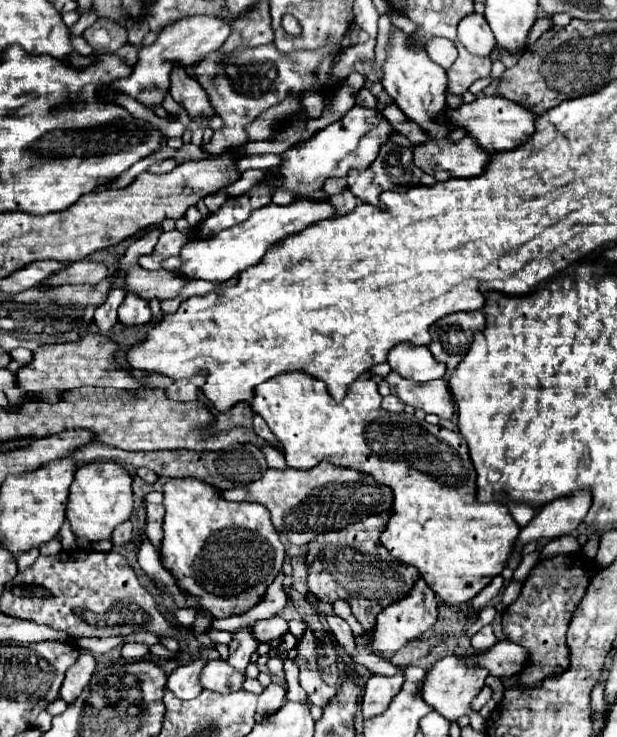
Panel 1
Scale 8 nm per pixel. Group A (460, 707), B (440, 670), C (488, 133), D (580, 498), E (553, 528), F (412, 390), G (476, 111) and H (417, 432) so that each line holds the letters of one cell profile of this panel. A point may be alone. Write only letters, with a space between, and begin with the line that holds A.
A B
C G
D E
F
H

